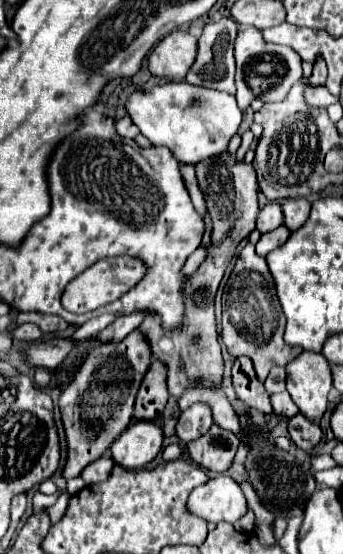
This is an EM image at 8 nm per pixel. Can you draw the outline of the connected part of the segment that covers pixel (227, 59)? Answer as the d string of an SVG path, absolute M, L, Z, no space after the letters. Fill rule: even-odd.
M229 17L205 25L203 35L199 37L197 59L185 79L193 85L235 93L233 85L235 35L237 35L237 23Z

